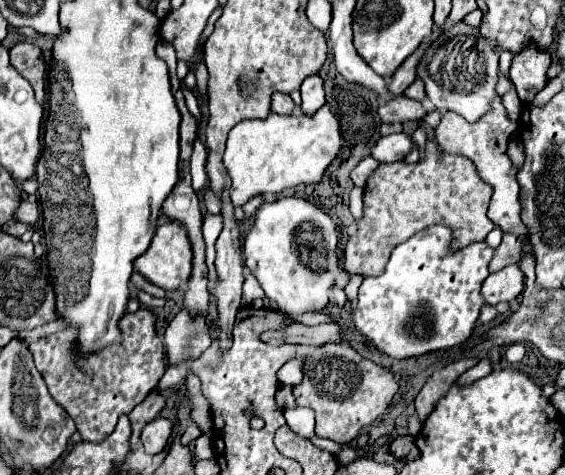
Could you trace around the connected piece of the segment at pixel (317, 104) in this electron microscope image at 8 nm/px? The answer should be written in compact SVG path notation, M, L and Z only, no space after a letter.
M317 74L305 78L305 82L301 84L301 98L303 98L301 112L307 116L313 116L325 104L323 80Z

